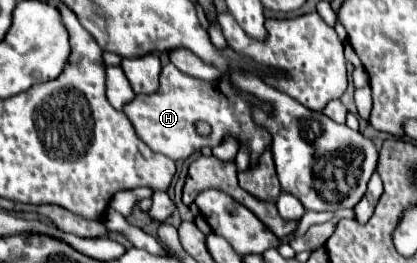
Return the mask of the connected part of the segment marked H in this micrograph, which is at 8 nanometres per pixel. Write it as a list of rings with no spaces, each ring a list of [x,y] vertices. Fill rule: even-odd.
[[[165,65],[161,71],[161,87],[151,95],[137,95],[131,103],[125,105],[125,113],[131,125],[137,131],[137,137],[155,153],[167,155],[173,161],[187,159],[193,153],[199,153],[203,147],[217,147],[225,137],[233,137],[239,145],[249,149],[249,167],[257,165],[257,157],[267,151],[273,141],[273,135],[265,131],[263,125],[257,125],[251,109],[261,109],[267,115],[273,115],[269,103],[259,103],[251,93],[239,91],[229,79],[201,81],[189,75],[183,75],[175,65]],[[195,121],[207,121],[211,125],[209,137],[197,137]]]

